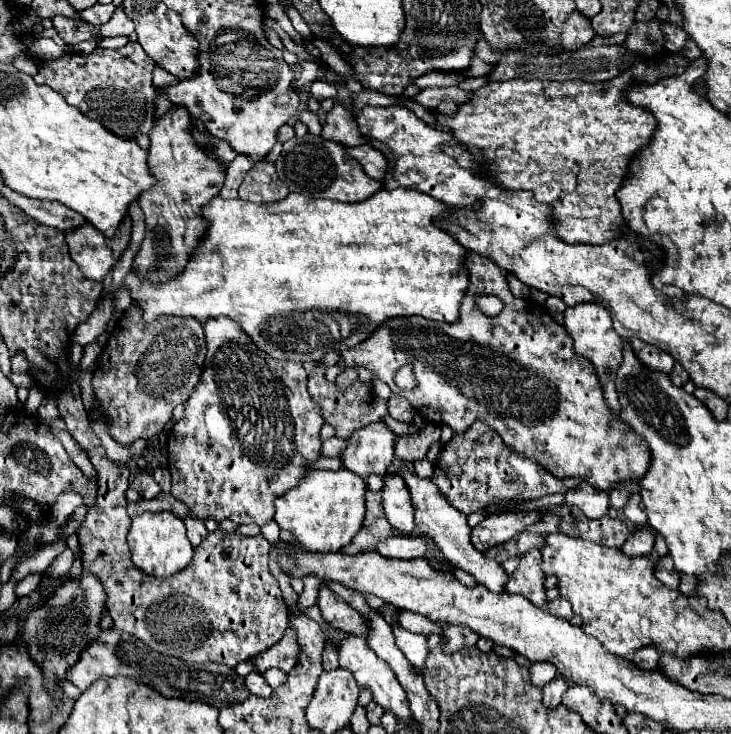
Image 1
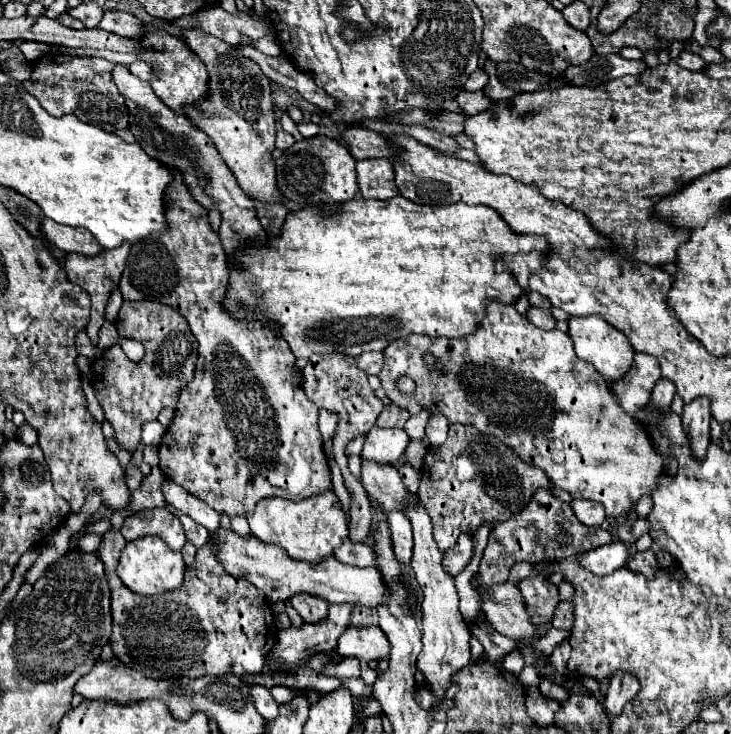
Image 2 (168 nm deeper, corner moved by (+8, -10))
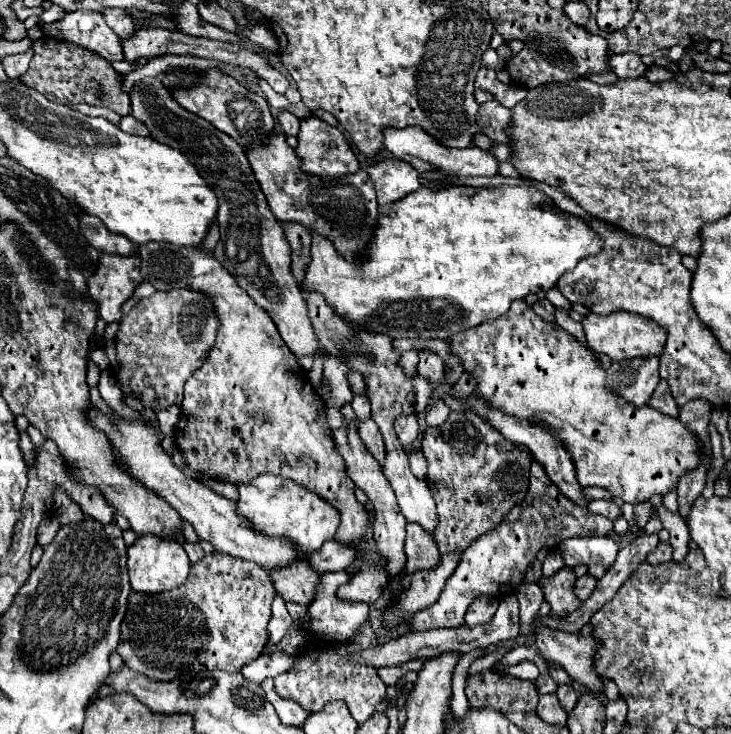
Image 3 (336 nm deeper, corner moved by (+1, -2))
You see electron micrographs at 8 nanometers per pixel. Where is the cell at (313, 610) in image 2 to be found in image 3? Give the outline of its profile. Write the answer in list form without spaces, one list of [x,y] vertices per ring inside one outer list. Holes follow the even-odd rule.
[[[299,558],[299,562],[293,562],[293,566],[285,566],[283,570],[275,570],[275,574],[269,574],[275,592],[285,602],[297,602],[297,604],[311,604],[315,598],[315,586],[319,580],[319,572],[311,570],[311,566]]]

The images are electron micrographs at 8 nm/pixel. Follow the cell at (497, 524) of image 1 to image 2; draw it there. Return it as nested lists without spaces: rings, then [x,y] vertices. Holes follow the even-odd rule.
[[[462,534],[458,538],[458,542],[444,554],[444,568],[448,570],[448,574],[456,576],[464,570],[464,566],[468,566],[468,562],[474,556],[474,536],[472,534]]]

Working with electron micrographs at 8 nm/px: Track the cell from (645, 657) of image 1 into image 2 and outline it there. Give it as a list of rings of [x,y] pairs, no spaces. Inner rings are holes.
[[[616,674],[616,678],[610,680],[610,688],[606,694],[604,708],[608,716],[618,716],[626,702],[630,702],[640,690],[640,682],[632,678],[632,674]]]

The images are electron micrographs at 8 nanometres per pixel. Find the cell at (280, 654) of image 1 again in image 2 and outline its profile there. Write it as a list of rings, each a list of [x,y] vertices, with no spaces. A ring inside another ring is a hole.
[[[330,606],[328,608],[328,618],[320,624],[302,624],[298,628],[288,628],[280,630],[276,634],[276,646],[270,652],[270,662],[284,662],[284,666],[296,666],[296,662],[304,662],[308,654],[320,654],[320,650],[334,650],[336,648],[336,638],[350,626],[352,618],[352,606]]]

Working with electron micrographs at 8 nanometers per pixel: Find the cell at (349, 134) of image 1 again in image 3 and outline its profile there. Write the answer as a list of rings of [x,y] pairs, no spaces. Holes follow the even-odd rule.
[[[421,128],[385,130],[385,148],[399,160],[409,162],[417,172],[443,170],[447,176],[495,176],[499,174],[499,162],[491,152],[475,148],[475,146],[461,148],[461,150],[445,148],[435,138],[429,138],[429,134],[425,134]]]

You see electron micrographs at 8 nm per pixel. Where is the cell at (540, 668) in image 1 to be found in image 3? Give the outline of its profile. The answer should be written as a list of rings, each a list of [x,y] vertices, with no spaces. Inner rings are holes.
[[[567,684],[559,686],[559,690],[557,690],[557,698],[559,698],[559,702],[561,702],[561,706],[563,706],[563,710],[565,710],[567,714],[575,708],[577,696],[575,696],[575,692],[573,692],[571,686],[567,686]]]

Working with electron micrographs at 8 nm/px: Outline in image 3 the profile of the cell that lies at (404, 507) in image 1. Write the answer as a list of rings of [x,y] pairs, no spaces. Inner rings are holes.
[[[407,524],[405,556],[407,556],[407,564],[405,564],[407,572],[431,570],[437,566],[441,558],[435,540],[419,524]]]

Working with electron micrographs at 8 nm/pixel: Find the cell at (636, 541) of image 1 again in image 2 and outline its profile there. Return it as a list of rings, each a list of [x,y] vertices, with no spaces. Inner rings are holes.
[[[612,542],[610,546],[602,546],[598,550],[590,550],[576,556],[578,562],[598,576],[606,576],[616,572],[618,568],[626,566],[628,562],[628,548],[622,542]]]

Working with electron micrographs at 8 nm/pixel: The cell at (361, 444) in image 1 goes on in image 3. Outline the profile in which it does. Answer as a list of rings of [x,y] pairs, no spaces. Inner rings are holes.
[[[407,414],[395,420],[395,432],[403,446],[411,446],[419,434],[419,422],[415,414]]]

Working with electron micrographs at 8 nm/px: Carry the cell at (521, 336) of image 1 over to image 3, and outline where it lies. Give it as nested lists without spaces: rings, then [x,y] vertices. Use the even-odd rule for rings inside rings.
[[[515,300],[503,318],[451,336],[451,348],[451,354],[459,356],[465,370],[475,376],[475,394],[487,400],[491,408],[531,420],[557,434],[575,460],[577,480],[583,488],[601,486],[623,502],[639,504],[655,494],[669,494],[677,486],[677,480],[687,470],[695,470],[699,458],[703,458],[703,444],[681,426],[679,418],[667,416],[651,406],[633,408],[621,396],[609,392],[605,388],[605,370],[599,368],[595,356],[563,328],[539,318],[523,300]]]

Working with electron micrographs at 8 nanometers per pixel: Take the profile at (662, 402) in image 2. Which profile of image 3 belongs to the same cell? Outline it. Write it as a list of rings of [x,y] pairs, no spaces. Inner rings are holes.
[[[663,380],[657,384],[657,388],[655,388],[655,392],[653,392],[651,400],[649,400],[649,406],[657,408],[661,412],[667,412],[671,416],[677,416],[679,414],[679,408],[677,408],[675,400],[671,398],[671,390],[669,390],[669,386]]]

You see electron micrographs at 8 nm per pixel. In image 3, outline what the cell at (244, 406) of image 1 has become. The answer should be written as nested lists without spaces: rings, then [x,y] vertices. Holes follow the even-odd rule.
[[[149,242],[145,246],[139,246],[139,256],[143,278],[151,282],[157,290],[197,288],[213,300],[217,316],[221,320],[215,346],[211,348],[207,360],[185,382],[185,400],[181,406],[181,418],[175,430],[175,440],[189,468],[193,472],[203,474],[205,478],[221,482],[251,482],[261,472],[281,474],[283,478],[295,480],[339,510],[341,524],[337,528],[335,540],[349,542],[351,546],[361,550],[361,542],[365,540],[365,532],[369,526],[369,512],[363,504],[357,502],[353,494],[355,484],[347,476],[341,454],[337,454],[331,428],[325,418],[325,404],[319,394],[315,394],[311,382],[297,364],[295,354],[287,350],[277,326],[271,322],[271,316],[263,308],[259,308],[249,298],[249,294],[237,286],[235,278],[227,270],[223,270],[223,266],[213,258],[213,254],[203,252],[201,246],[181,248],[171,244]]]

